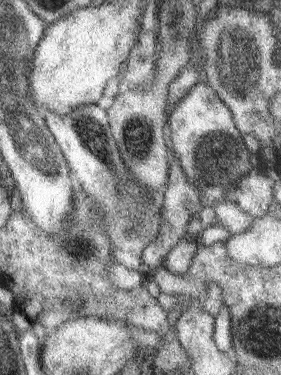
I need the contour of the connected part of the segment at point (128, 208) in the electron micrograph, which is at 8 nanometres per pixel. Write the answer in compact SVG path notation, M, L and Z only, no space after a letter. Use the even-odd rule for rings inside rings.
M95 103L76 106L63 116L51 111L41 115L64 154L75 185L89 192L99 202L99 210L105 212L105 230L115 244L115 262L133 271L143 271L143 249L157 236L162 223L162 197L152 196L128 171L115 146L107 110Z

